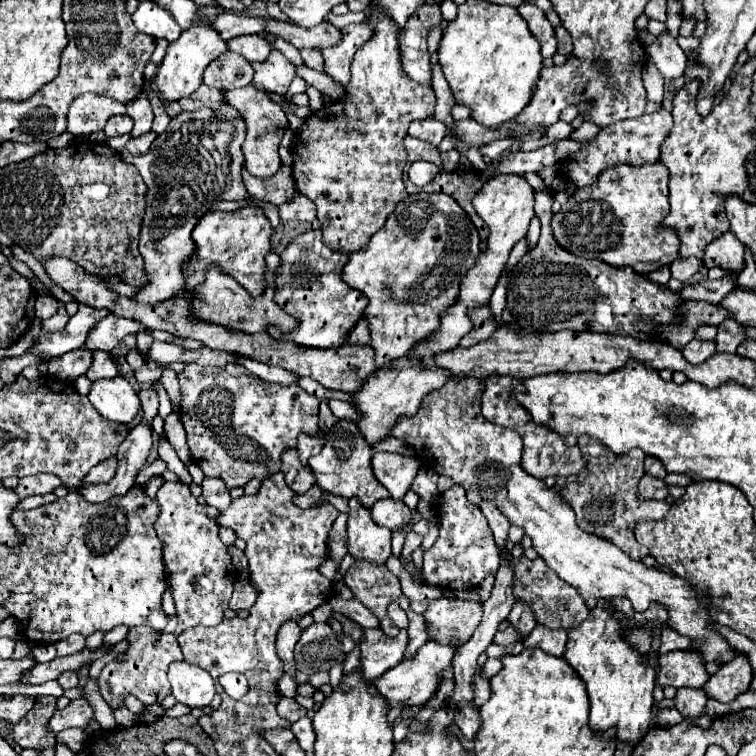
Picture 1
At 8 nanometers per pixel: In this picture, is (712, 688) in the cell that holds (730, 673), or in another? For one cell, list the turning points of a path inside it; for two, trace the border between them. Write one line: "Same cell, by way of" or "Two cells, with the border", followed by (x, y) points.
Same cell, by way of (723, 672)

